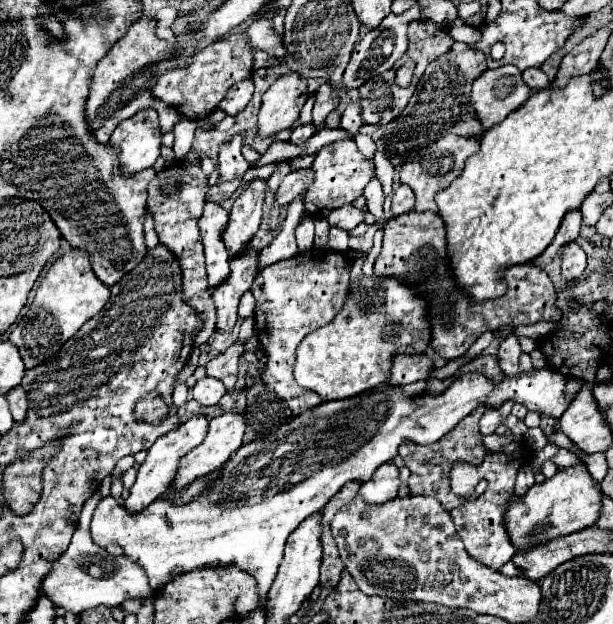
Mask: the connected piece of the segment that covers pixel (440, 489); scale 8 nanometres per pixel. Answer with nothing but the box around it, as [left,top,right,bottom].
[398,405,488,511]

